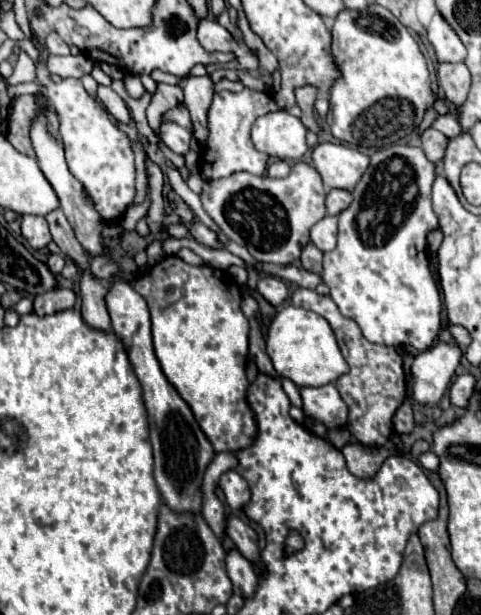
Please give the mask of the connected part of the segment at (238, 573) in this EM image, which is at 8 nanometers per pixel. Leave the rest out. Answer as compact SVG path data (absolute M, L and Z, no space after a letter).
M234 549L226 555L226 569L228 569L228 577L234 583L234 593L244 599L254 597L258 589L258 579L256 579L252 563Z

